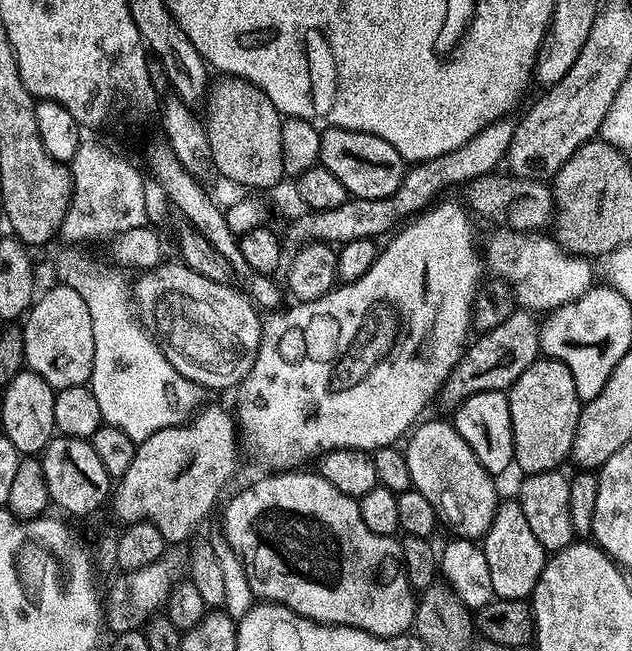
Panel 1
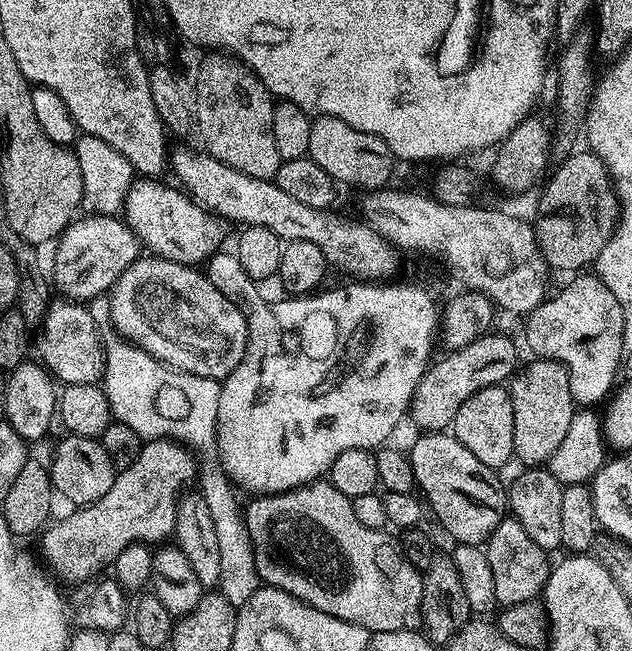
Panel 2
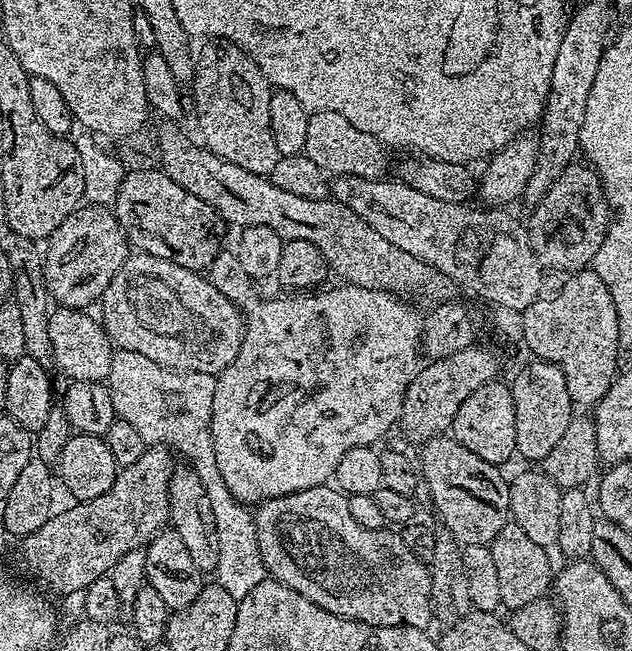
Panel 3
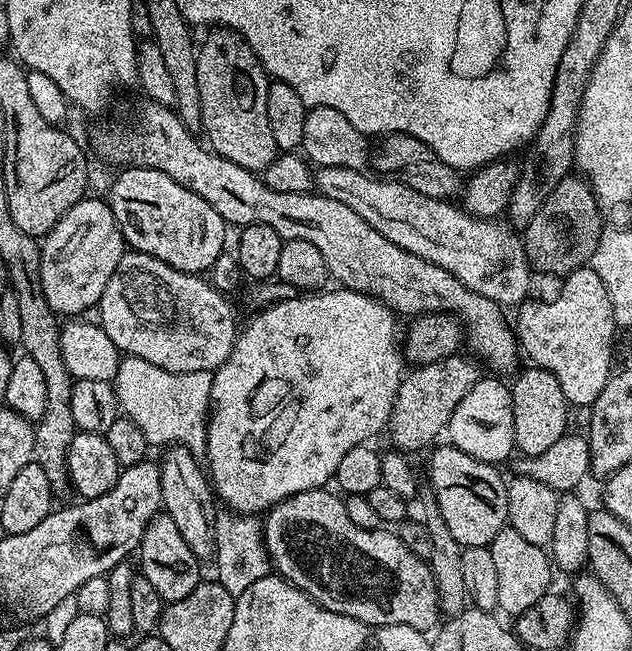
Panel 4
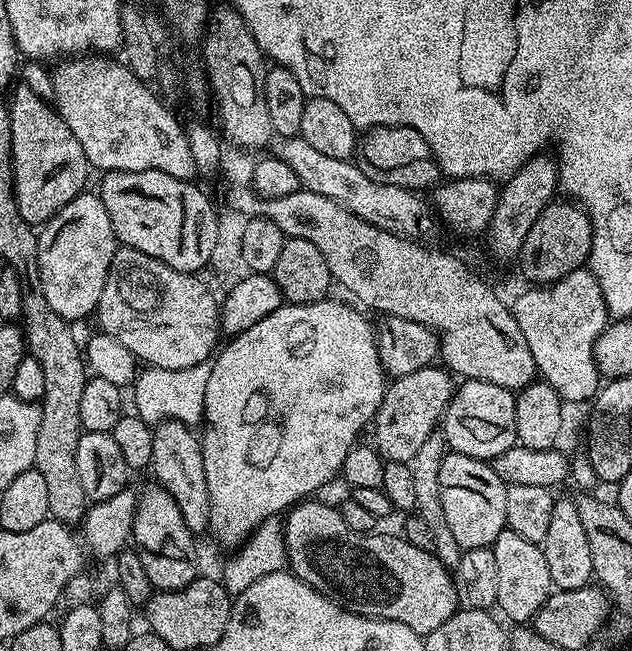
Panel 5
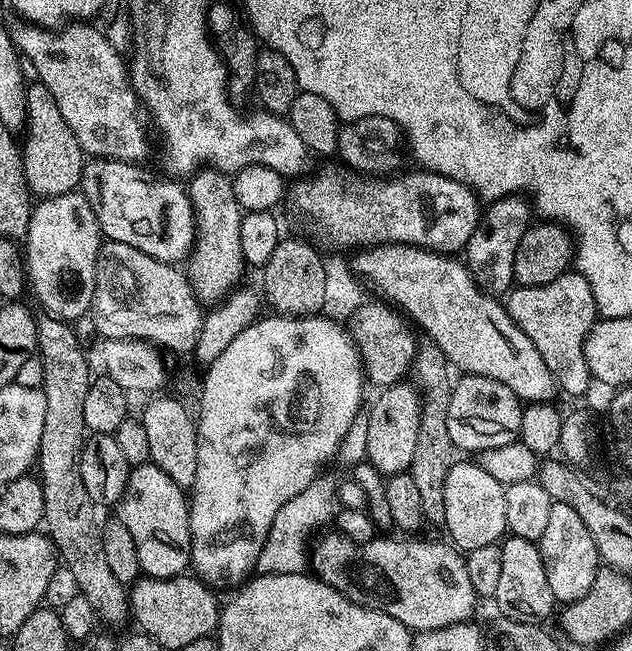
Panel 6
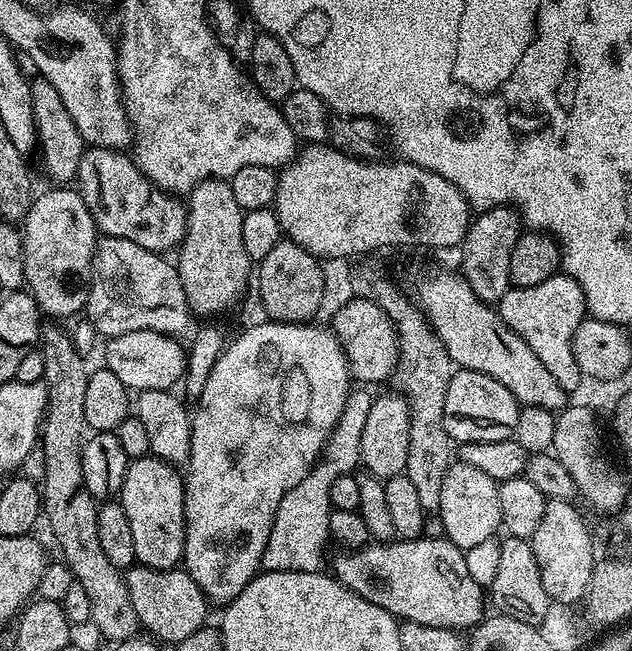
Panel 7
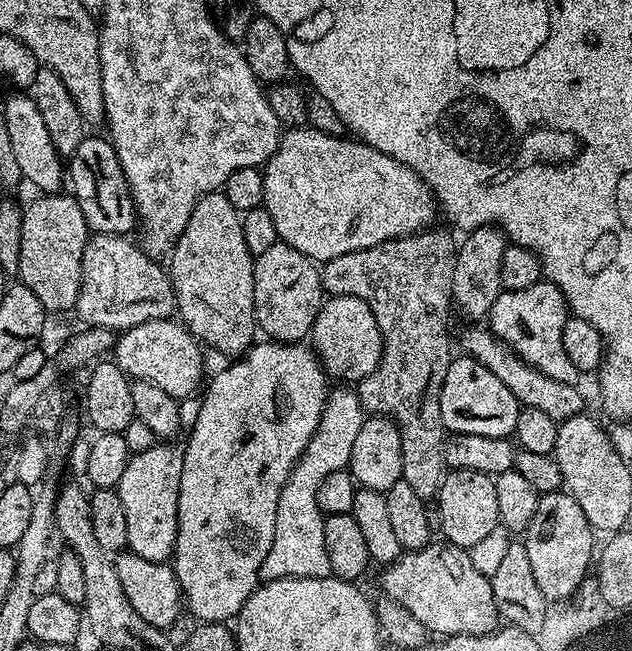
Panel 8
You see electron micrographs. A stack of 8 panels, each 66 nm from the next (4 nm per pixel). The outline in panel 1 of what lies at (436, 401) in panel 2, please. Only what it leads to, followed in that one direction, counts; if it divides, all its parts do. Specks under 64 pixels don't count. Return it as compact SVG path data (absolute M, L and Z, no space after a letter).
M514 310L498 326L494 326L494 330L477 335L465 347L463 356L440 386L438 404L440 402L442 407L455 410L462 401L474 394L504 392L511 388L512 383L540 355L540 330L537 317L528 310Z

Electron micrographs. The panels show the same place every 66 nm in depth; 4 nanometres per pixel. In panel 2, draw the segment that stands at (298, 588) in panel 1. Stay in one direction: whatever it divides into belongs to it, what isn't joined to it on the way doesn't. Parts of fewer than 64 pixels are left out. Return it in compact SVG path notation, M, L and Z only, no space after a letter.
M321 478L284 492L260 494L243 509L254 562L261 581L269 588L286 590L302 603L371 632L407 632L421 623L420 603L424 578L408 561L403 547L387 531L367 528L354 518L350 497Z

